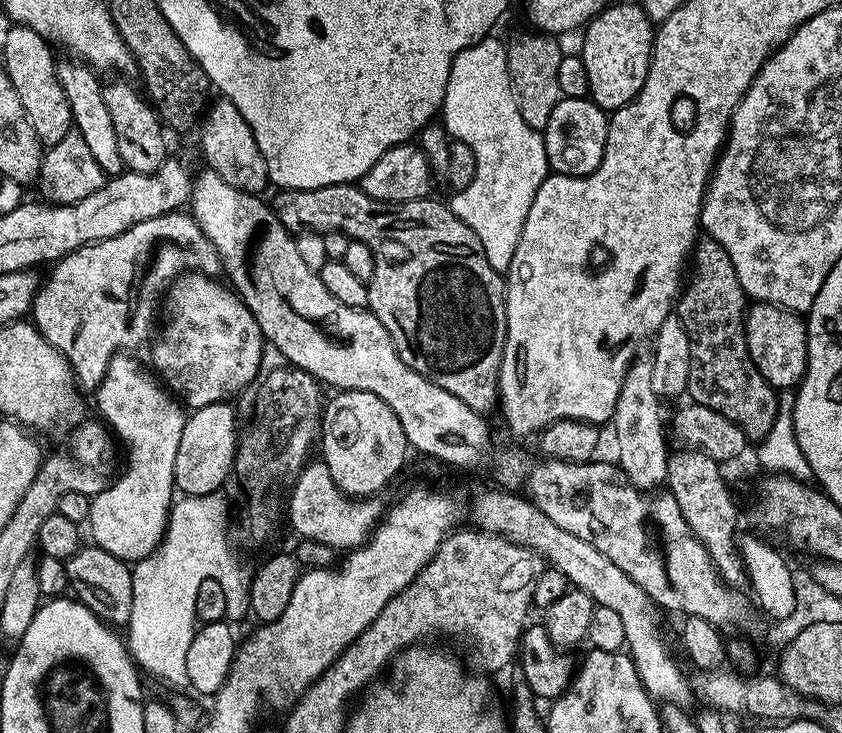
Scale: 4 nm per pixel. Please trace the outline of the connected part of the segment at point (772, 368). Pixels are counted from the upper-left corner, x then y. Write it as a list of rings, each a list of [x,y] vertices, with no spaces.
[[[753,303],[744,317],[746,346],[758,374],[777,390],[792,390],[799,385],[808,365],[808,326],[805,317],[777,304]]]

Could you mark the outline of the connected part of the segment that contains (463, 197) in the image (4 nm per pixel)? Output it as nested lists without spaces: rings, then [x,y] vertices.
[[[496,34],[485,36],[477,44],[468,44],[466,50],[452,59],[450,78],[444,84],[443,115],[442,123],[449,137],[466,142],[466,146],[474,150],[476,163],[474,182],[451,197],[452,213],[470,226],[474,234],[478,234],[478,242],[482,242],[482,250],[486,250],[486,262],[490,262],[496,272],[507,273],[518,246],[518,238],[522,238],[526,214],[530,214],[530,202],[534,202],[534,194],[538,194],[538,186],[542,186],[550,169],[543,135],[537,129],[526,126],[522,114],[518,114],[518,102],[512,93],[508,69],[508,44],[500,41]]]

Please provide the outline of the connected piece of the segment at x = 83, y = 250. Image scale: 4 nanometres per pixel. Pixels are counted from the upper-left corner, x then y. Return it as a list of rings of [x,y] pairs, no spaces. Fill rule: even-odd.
[[[184,210],[162,214],[158,218],[150,218],[150,222],[138,222],[114,238],[82,246],[69,256],[55,261],[48,280],[46,276],[36,291],[30,320],[46,338],[46,342],[50,342],[50,346],[54,346],[68,359],[77,385],[84,390],[95,390],[108,373],[110,362],[121,350],[136,350],[132,348],[149,343],[157,327],[156,311],[159,308],[161,311],[162,297],[172,287],[172,281],[177,276],[192,271],[216,274],[221,268],[216,247],[206,238],[193,216]]]

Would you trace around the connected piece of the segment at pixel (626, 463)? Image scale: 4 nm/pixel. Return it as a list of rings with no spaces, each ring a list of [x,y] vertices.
[[[637,355],[628,367],[628,373],[622,382],[622,394],[618,394],[616,409],[610,421],[610,428],[616,431],[615,459],[618,467],[624,471],[629,482],[641,490],[659,489],[668,479],[670,440],[666,435],[666,416],[660,413],[662,401],[658,394],[654,394],[650,375],[653,370],[651,355]]]

